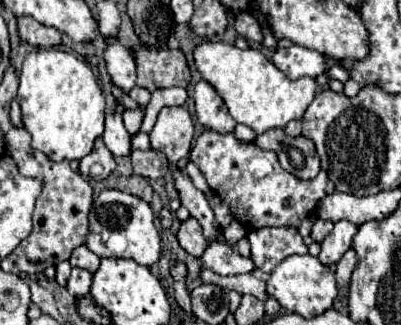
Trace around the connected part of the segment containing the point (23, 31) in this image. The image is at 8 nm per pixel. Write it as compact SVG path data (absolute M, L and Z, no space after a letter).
M31 16L19 18L19 36L23 42L29 42L33 46L49 48L49 46L61 44L61 32L59 30L55 30L51 26L43 26Z

